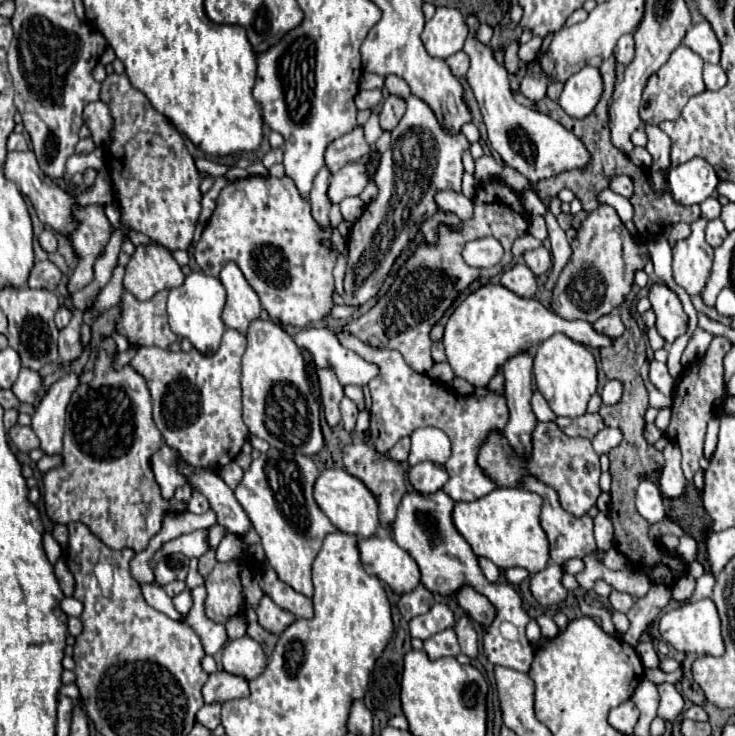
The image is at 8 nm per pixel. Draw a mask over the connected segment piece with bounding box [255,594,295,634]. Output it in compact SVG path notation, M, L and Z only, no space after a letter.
M263 594L263 598L259 600L255 612L259 616L259 624L263 628L269 628L269 632L277 632L277 634L281 634L295 620L291 612L279 608L267 594Z

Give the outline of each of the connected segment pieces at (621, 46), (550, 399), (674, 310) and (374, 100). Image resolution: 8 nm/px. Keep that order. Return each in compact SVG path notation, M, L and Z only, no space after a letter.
M625 34L621 36L619 44L617 44L617 50L615 50L615 58L617 62L621 64L629 64L635 56L635 42L633 42L633 36L631 34Z
M553 334L539 344L533 354L533 376L537 390L545 396L549 408L557 416L583 416L589 398L597 392L597 364L593 354L565 334Z
M655 284L649 290L649 300L657 316L657 332L665 338L667 344L673 344L679 336L687 332L689 322L677 294L663 284Z
M375 88L375 90L361 90L361 92L357 94L355 106L357 106L357 110L373 110L377 104L381 104L381 100L383 100L381 88Z

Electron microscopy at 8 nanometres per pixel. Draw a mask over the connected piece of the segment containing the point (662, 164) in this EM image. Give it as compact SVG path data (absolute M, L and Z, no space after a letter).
M647 124L645 126L645 132L647 132L647 138L649 138L647 150L653 156L651 170L669 172L669 168L671 168L671 160L669 160L671 140L669 140L669 136L665 136L665 132L661 132L661 128L659 126L653 126L653 124Z

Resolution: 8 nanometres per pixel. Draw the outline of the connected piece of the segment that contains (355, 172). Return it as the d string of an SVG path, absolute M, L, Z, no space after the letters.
M359 162L347 164L337 174L331 176L327 196L329 196L331 204L339 204L347 196L359 196L363 192L363 188L367 186L367 182L369 182L369 178L365 172L365 164L359 164Z

